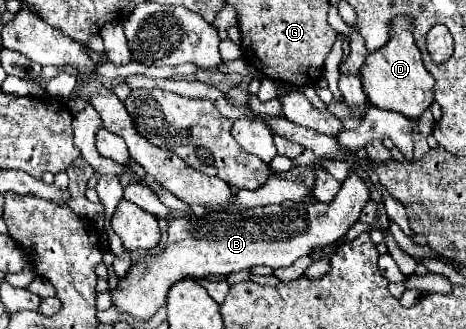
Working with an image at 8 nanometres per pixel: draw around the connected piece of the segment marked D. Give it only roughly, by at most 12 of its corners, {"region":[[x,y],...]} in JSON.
{"region":[[395,17],[359,79],[373,107],[417,119],[433,75],[413,17]]}

